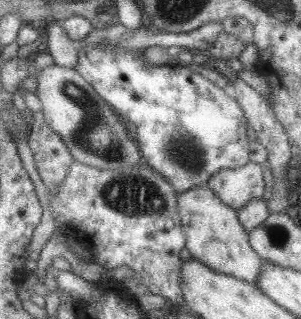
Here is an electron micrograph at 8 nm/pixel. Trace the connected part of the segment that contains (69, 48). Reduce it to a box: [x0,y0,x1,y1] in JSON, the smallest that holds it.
[48,21,78,69]

